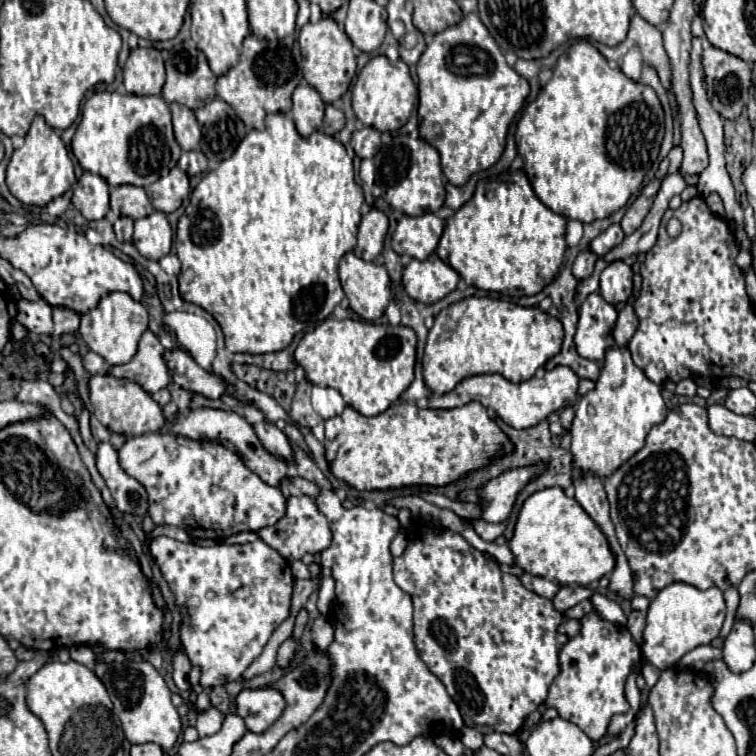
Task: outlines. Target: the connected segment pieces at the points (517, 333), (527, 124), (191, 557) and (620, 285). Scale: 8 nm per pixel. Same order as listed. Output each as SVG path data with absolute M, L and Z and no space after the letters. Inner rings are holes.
M470 296L450 304L434 318L424 348L422 378L428 390L438 396L452 392L458 382L476 374L500 374L518 384L530 380L538 368L560 352L562 336L562 324L540 308L524 308L500 298ZM440 334L446 334L446 340L438 342Z
M580 40L562 54L554 66L552 80L540 90L538 98L526 106L516 126L516 146L524 160L524 172L536 196L566 220L588 224L620 210L642 186L646 172L658 158L664 136L664 112L650 86L624 76L588 42Z
M158 536L150 542L150 554L160 572L164 566L162 576L180 606L190 596L198 598L198 604L192 604L192 614L188 614L190 628L182 634L182 646L192 666L200 666L200 686L208 690L238 680L248 668L248 662L260 656L272 632L290 614L294 586L290 564L260 538L248 544L216 544L204 548Z
M616 260L608 268L604 268L600 274L598 294L608 304L626 302L628 296L632 294L632 270L630 270L630 266L624 264L622 260Z

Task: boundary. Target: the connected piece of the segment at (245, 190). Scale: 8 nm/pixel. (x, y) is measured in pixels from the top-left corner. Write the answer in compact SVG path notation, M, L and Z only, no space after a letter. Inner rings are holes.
M268 114L266 130L248 132L246 138L240 142L240 146L236 148L236 152L228 160L224 160L216 170L208 172L192 192L190 206L186 208L188 218L180 218L178 232L176 232L176 256L182 262L182 270L178 274L180 296L186 302L198 304L200 308L204 308L216 318L216 322L224 332L228 352L266 354L266 352L278 352L286 348L292 342L296 332L326 320L332 314L332 310L338 306L338 302L344 298L344 292L338 280L338 262L346 252L350 252L356 246L356 228L360 224L362 204L364 204L364 194L362 194L362 188L354 182L352 158L346 154L346 148L342 146L342 142L336 142L332 136L324 134L322 130L316 130L310 138L302 138L296 132L294 122L288 114Z

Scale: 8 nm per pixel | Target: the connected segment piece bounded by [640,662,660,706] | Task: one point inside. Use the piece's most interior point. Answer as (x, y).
(650, 673)

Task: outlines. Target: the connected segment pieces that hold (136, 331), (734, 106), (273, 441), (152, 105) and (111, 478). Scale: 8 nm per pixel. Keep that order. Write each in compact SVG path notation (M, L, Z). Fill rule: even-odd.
M108 292L102 296L100 304L92 308L92 312L84 312L80 316L80 336L88 344L90 350L100 354L108 364L126 364L138 348L138 340L142 332L148 330L148 310L142 302L132 300L126 292Z
M710 44L702 50L708 98L722 118L734 120L744 108L742 92L750 86L750 64Z
M266 420L254 424L254 430L256 430L262 446L270 454L286 460L292 466L292 446L290 446L290 442L288 442L288 438L286 438L286 434L282 430L278 430L274 424L270 424Z
M118 92L94 94L92 98L86 100L82 110L82 120L72 138L72 152L80 162L80 166L92 174L102 176L110 186L134 184L134 186L148 188L176 166L176 156L172 148L178 148L178 144L172 134L170 108L160 96L134 96L134 94L118 94Z
M104 442L98 444L96 466L102 478L106 480L106 486L112 494L116 508L122 514L132 514L132 516L148 514L148 494L144 486L120 468L118 454L110 444L104 444Z

